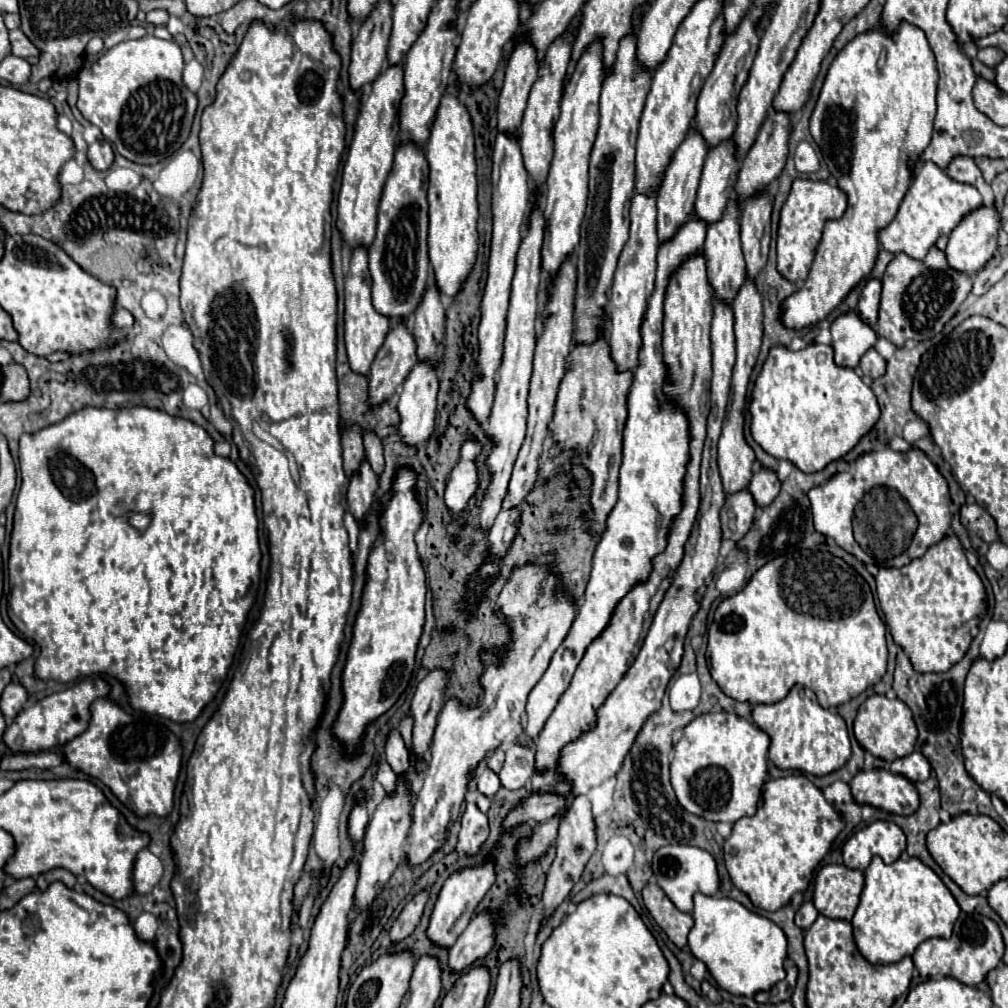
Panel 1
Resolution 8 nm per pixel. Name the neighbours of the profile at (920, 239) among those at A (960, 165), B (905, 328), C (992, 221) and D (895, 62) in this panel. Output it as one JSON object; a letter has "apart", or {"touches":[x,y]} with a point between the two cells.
{"A":{"touches":[957,180]},"B":{"touches":[915,258]},"C":{"touches":[963,218]},"D":{"touches":[896,212]}}

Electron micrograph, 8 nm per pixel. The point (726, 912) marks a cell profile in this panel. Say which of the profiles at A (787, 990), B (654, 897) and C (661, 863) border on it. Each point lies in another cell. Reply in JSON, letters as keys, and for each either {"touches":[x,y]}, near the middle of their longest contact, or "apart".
{"A":{"touches":[777,982]},"B":{"touches":[690,930]},"C":{"touches":[704,894]}}

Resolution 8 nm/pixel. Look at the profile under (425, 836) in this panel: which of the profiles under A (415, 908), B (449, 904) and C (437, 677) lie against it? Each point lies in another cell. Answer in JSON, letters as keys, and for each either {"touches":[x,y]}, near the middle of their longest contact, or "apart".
{"A":"apart","B":"apart","C":{"touches":[436,720]}}

